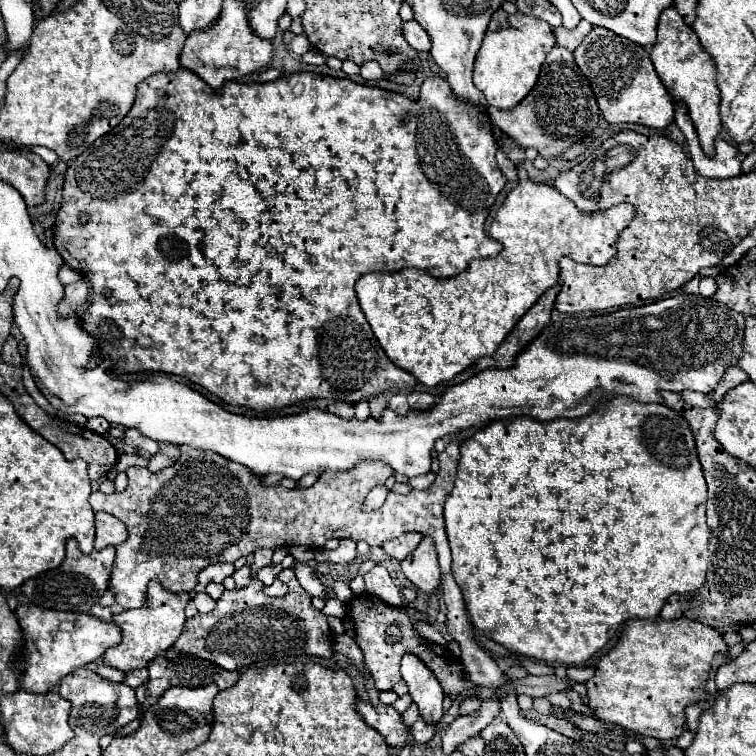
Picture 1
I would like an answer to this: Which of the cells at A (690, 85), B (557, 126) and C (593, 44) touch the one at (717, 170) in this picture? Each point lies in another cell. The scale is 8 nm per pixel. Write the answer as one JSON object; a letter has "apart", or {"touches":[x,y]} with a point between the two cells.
{"A":{"touches":[695,133]},"B":"apart","C":{"touches":[674,111]}}

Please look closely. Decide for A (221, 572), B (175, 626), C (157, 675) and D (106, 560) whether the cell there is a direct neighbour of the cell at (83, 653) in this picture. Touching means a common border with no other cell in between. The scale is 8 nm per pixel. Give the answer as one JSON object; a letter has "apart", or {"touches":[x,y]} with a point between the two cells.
{"A":"apart","B":{"touches":[114,644]},"C":"apart","D":{"touches":[58,609]}}

